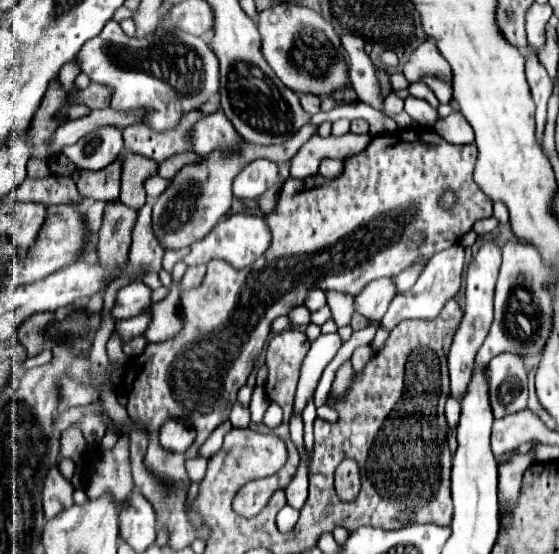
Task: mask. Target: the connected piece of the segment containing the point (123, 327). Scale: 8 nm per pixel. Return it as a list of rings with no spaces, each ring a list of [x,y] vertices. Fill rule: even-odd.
[[[144,311],[144,313],[140,313],[140,315],[132,317],[132,319],[116,321],[116,331],[122,335],[122,341],[128,341],[128,339],[132,339],[132,337],[142,335],[142,333],[146,331],[148,323],[150,323],[150,317],[148,317],[148,313]]]

